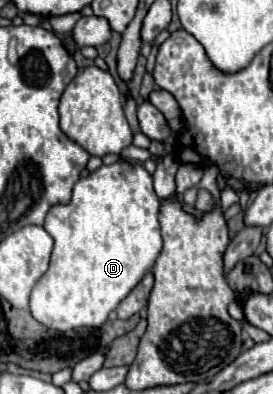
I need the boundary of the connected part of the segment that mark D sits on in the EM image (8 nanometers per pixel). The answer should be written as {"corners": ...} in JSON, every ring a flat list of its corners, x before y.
{"corners":[[119,161,113,165,101,165,89,177,79,179,73,187,71,203,55,205,45,219,43,227,53,237,55,247,49,271,37,281,37,285,31,291,31,315,41,325,57,331,101,327,107,321,109,313,153,267,161,251,163,243,157,223,159,205,161,201,153,191,153,177,143,169,143,165]]}

